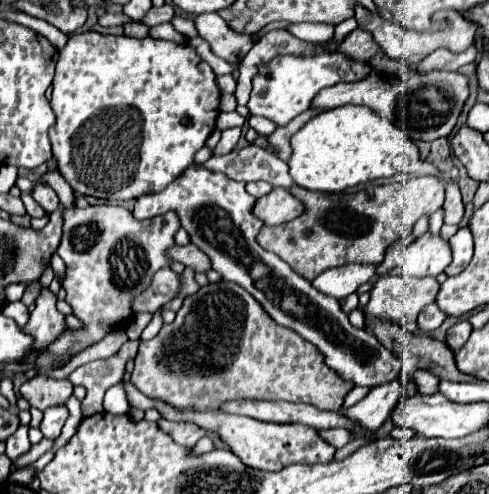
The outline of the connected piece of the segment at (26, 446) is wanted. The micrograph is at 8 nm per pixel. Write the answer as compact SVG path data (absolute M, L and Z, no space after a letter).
M19 426L19 436L21 436L21 438L17 438L17 436L13 434L13 436L7 438L7 450L5 450L5 454L7 454L11 460L17 460L17 458L21 458L23 454L27 454L27 452L31 450L31 442L29 442L29 438L27 438L27 426Z

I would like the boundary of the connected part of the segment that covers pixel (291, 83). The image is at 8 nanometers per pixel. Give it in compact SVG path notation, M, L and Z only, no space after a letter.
M319 54L319 56L281 56L261 66L261 72L255 76L255 86L251 100L247 104L253 116L263 116L273 120L277 126L285 126L289 120L305 112L313 96L325 88L339 82L357 82L369 74L369 64L355 62L345 54Z

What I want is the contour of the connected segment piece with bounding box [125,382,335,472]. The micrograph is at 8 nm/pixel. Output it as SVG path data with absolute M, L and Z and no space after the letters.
M125 382L127 390L127 400L133 408L147 410L147 408L157 408L165 420L175 420L175 422L195 422L201 428L207 428L209 432L217 432L229 448L251 468L259 470L281 470L283 466L289 464L327 464L333 460L335 448L325 444L325 440L317 434L315 428L303 426L303 424L271 424L271 422L259 422L253 418L245 416L235 416L235 414L225 414L221 410L209 410L209 412L195 412L195 410L175 410L169 404L163 404L161 400L151 400L145 394L141 394L131 382Z

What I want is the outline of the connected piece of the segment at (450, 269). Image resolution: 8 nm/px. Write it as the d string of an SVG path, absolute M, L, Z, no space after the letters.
M467 226L459 228L457 234L449 240L451 242L451 250L453 250L453 262L447 266L447 276L455 276L461 270L467 268L467 264L471 262L473 256L473 234Z

